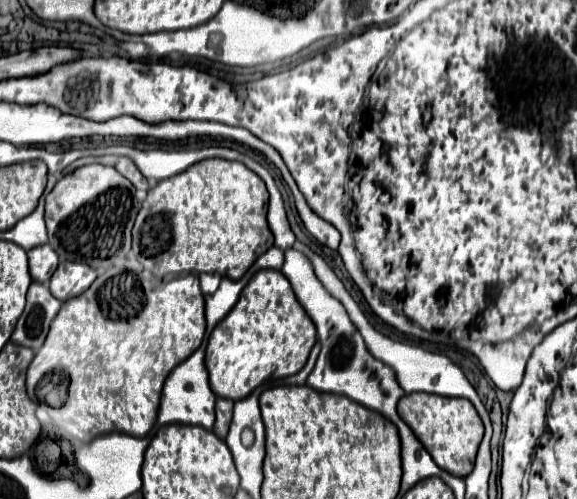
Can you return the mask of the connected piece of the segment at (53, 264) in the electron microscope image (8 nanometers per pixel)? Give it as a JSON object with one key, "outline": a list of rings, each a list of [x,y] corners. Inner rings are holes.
{"outline":[[[39,245],[39,247],[33,247],[27,255],[29,255],[29,271],[33,281],[47,283],[57,269],[57,263],[59,263],[57,253],[49,245]]]}

